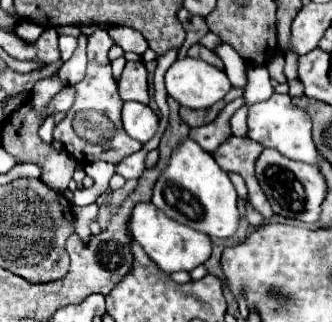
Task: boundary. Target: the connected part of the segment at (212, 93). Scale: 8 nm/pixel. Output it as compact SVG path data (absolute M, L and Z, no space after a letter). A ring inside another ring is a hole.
M180 58L166 72L168 96L192 110L210 108L222 100L230 88L228 76L202 60Z

